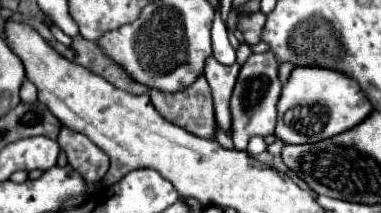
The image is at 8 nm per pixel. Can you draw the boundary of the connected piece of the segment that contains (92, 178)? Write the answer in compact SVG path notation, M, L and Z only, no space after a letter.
M62 126L58 134L58 144L66 152L68 164L78 170L88 184L102 180L108 172L108 154L100 150L94 142L90 142L84 134Z

